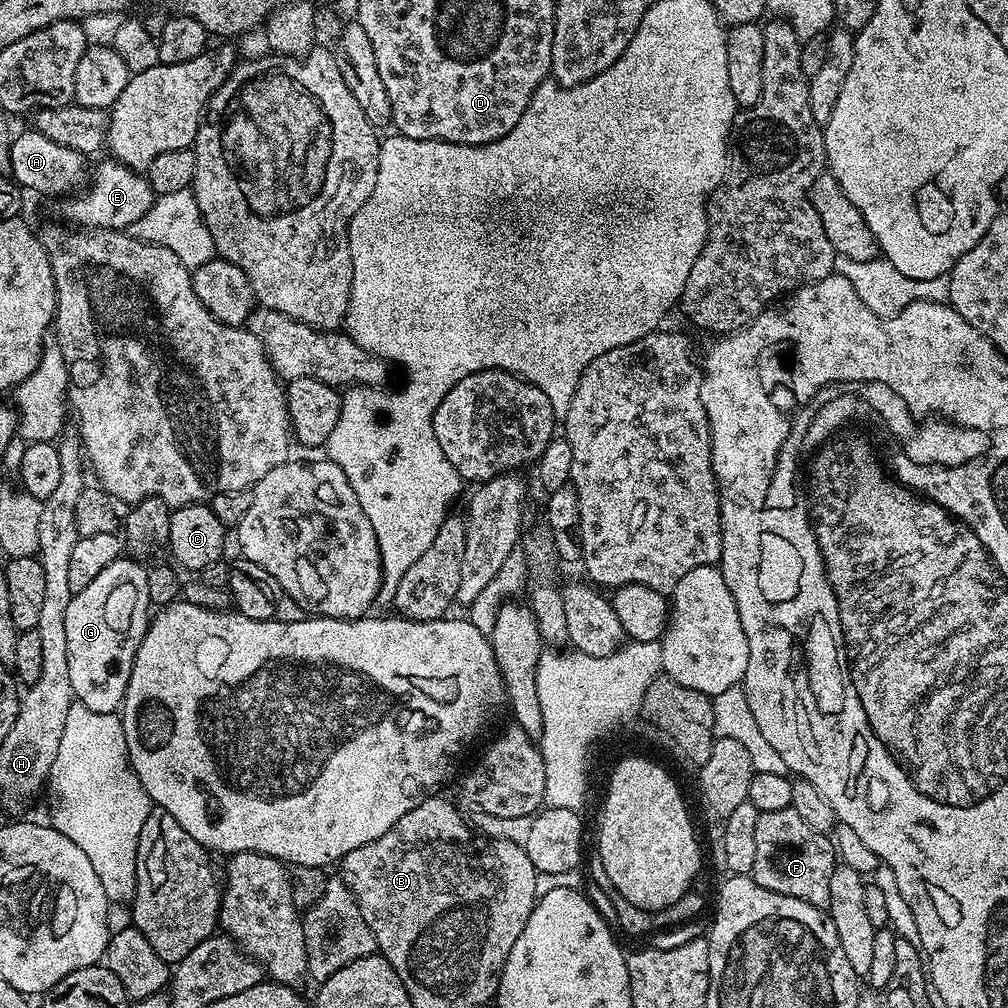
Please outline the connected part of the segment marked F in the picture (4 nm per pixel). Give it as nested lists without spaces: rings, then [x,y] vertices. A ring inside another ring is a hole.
[[[792,807],[760,813],[758,827],[754,829],[752,879],[758,882],[758,886],[766,886],[766,890],[827,909],[830,902],[830,874],[834,874],[838,857],[835,846],[826,837],[823,831],[807,825]]]

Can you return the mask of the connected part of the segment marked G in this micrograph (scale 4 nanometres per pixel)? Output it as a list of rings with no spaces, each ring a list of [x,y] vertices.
[[[121,558],[110,562],[86,590],[75,593],[66,606],[66,654],[70,666],[70,686],[73,697],[90,710],[116,712],[124,703],[138,646],[148,633],[150,623],[150,594],[146,587],[148,568],[139,559]]]

